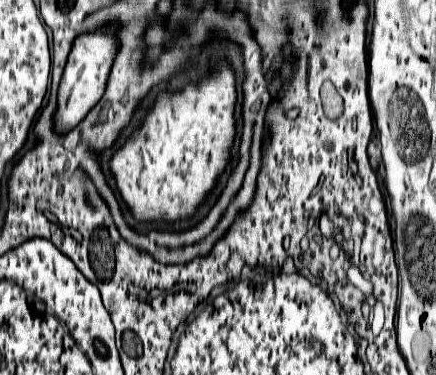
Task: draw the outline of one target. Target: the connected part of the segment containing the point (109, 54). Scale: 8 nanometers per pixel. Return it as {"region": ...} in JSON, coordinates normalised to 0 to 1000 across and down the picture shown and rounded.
{"region":[[[241,72],[204,93],[181,93],[172,104],[149,195],[144,195],[144,216],[135,232],[135,296],[126,307],[131,355],[154,355],[158,344],[167,344],[200,307],[200,296],[232,264],[232,253],[241,248],[245,200],[255,189],[255,168],[259,168],[268,125],[273,115],[264,104],[259,72]]]}

